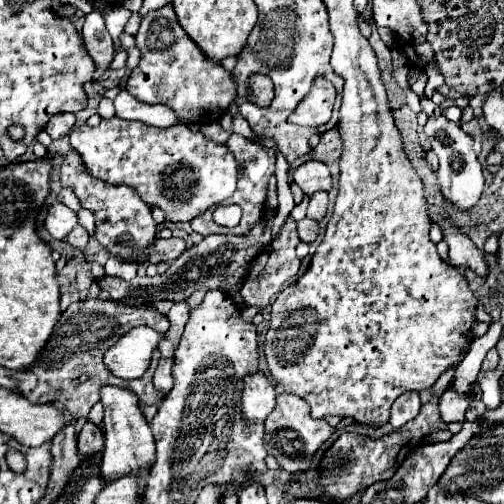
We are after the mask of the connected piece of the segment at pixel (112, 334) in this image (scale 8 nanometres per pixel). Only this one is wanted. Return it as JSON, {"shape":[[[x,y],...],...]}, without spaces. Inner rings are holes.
{"shape":[[[86,299],[86,301],[72,303],[62,313],[58,325],[54,327],[54,333],[52,333],[46,349],[42,351],[40,361],[28,369],[32,375],[36,375],[36,387],[32,391],[24,393],[24,397],[30,403],[60,401],[74,417],[86,417],[90,413],[92,405],[100,401],[100,389],[104,385],[116,385],[116,387],[132,389],[132,393],[136,393],[136,397],[140,401],[140,407],[156,405],[162,399],[160,393],[152,385],[152,375],[160,361],[158,349],[154,351],[150,369],[140,379],[132,379],[132,381],[114,377],[102,361],[106,349],[112,347],[122,335],[126,335],[132,327],[138,327],[138,325],[158,329],[160,333],[166,333],[170,329],[170,321],[166,319],[166,315],[154,311],[152,307],[134,309],[134,307],[126,307],[126,305],[122,307],[120,303],[114,303],[114,301],[100,301],[100,299]]]}

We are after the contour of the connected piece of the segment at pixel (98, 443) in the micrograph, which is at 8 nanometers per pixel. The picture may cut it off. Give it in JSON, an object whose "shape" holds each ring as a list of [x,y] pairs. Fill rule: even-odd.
{"shape":[[[86,421],[84,429],[78,435],[78,455],[80,457],[88,457],[88,455],[96,455],[104,449],[104,433],[100,427],[92,425],[90,421]]]}

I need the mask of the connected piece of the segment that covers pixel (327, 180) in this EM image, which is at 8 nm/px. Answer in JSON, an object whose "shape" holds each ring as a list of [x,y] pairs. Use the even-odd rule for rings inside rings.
{"shape":[[[308,161],[304,165],[300,165],[294,175],[292,175],[294,183],[300,185],[300,189],[312,197],[316,191],[330,191],[332,189],[332,177],[330,171],[324,163],[320,161]]]}

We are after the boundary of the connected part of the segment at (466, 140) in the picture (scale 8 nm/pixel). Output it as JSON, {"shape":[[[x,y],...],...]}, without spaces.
{"shape":[[[440,115],[438,119],[428,119],[426,123],[426,135],[430,137],[432,143],[432,151],[438,155],[440,159],[440,167],[436,171],[436,179],[438,179],[438,189],[442,193],[442,197],[456,205],[462,211],[472,209],[482,195],[482,187],[484,187],[484,175],[482,175],[482,167],[476,159],[474,153],[474,141],[470,135],[466,135],[460,129],[460,123],[452,123],[448,121],[444,115]]]}

